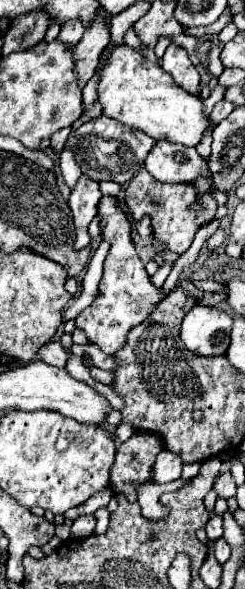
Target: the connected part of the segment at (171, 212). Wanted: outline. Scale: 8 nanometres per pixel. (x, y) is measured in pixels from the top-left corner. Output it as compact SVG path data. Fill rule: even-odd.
M140 169L136 173L136 177L128 183L126 193L124 193L124 203L126 203L126 211L134 221L140 221L144 215L148 215L152 219L152 229L154 229L154 237L162 243L168 245L170 251L182 255L192 239L194 233L202 227L204 221L212 221L216 215L216 201L210 193L206 193L202 197L202 213L190 213L190 205L198 201L196 189L192 183L176 183L176 185L166 185L166 183L158 183L154 177L150 177L150 173L146 173L146 169Z

